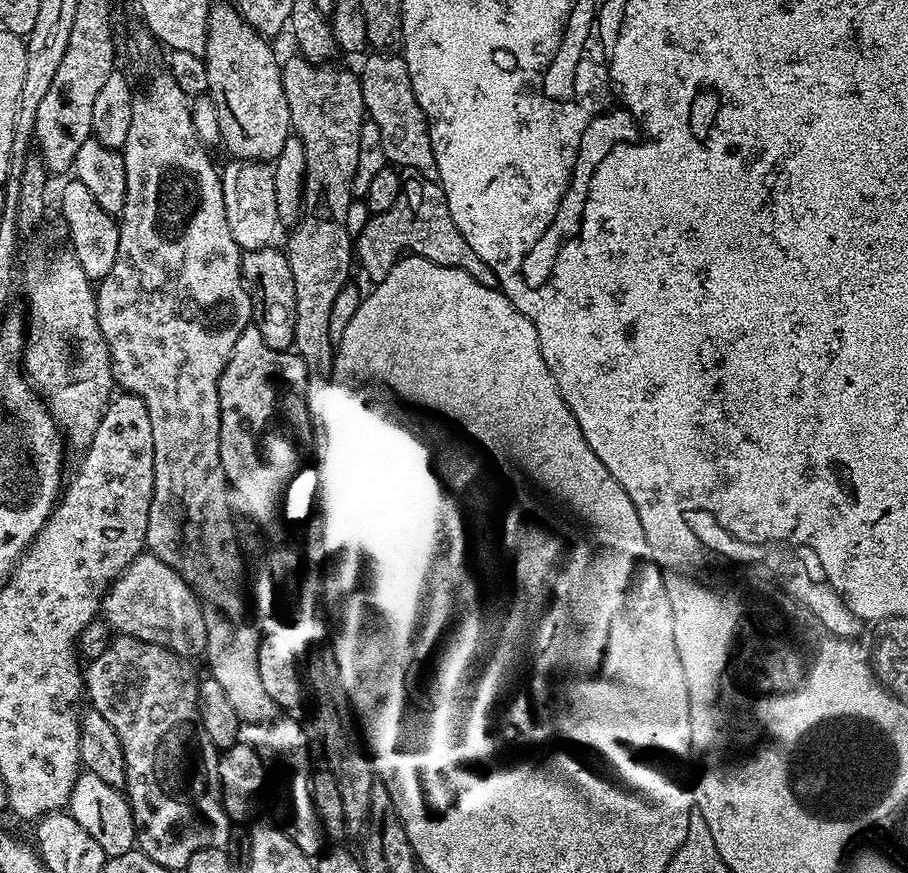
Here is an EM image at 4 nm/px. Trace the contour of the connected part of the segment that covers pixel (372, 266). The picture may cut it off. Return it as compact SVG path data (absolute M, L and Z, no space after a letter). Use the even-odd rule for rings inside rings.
M423 178L408 179L401 183L398 202L394 202L394 206L390 206L390 210L377 212L368 218L372 220L365 222L360 236L358 232L358 239L354 244L354 256L359 267L360 264L364 267L365 274L372 279L372 282L379 282L386 278L386 274L390 274L390 270L396 265L397 260L405 254L411 254L426 258L438 266L450 266L458 270L466 270L466 274L470 274L478 282L482 282L482 286L499 288L498 274L494 274L494 270L490 270L490 266L486 266L486 262L482 262L482 258L478 258L478 254L474 254L470 242L466 242L466 238L462 238L462 230L458 230L458 226L454 226L454 218L450 218L450 206L446 202L446 194L440 189L439 183L436 180Z

